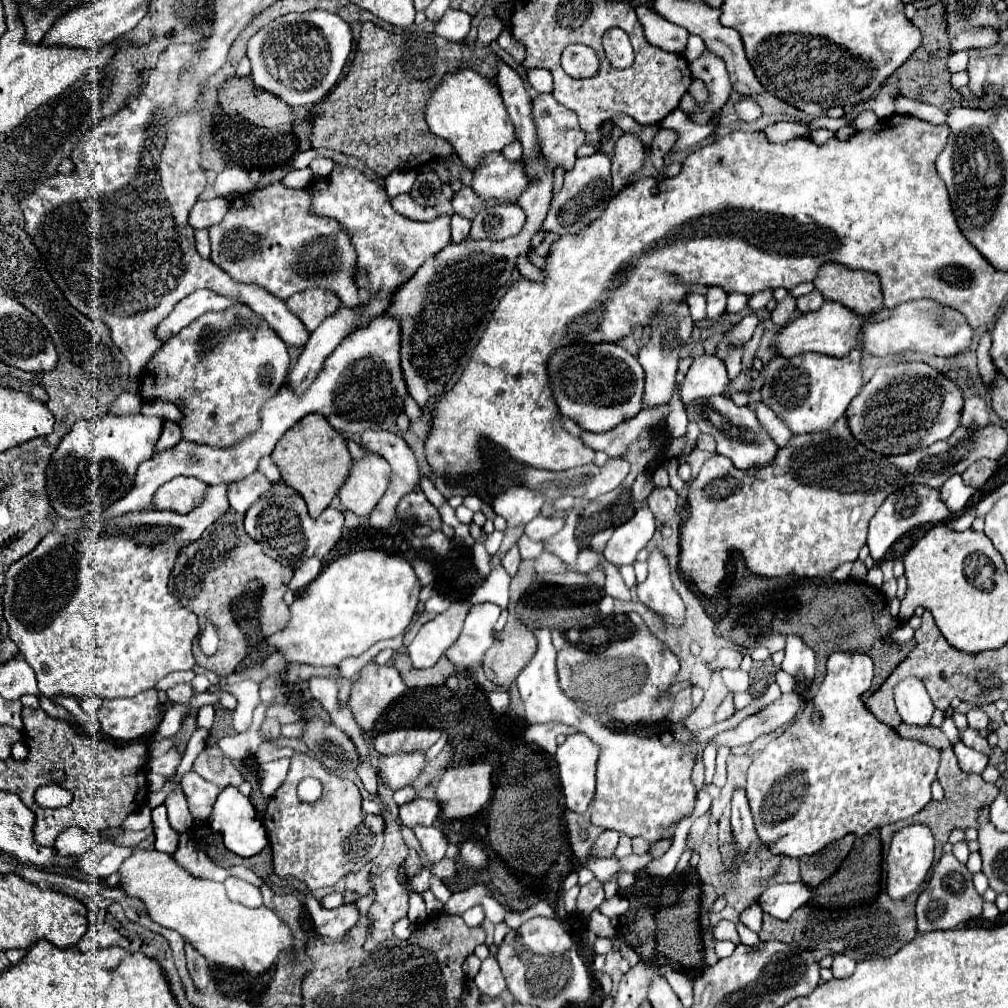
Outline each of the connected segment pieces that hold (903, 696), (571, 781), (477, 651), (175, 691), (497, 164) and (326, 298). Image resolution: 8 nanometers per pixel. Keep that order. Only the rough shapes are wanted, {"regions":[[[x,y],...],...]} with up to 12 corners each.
{"regions":[[[922,680],[894,686],[902,722],[930,724],[934,706]],[[584,734],[558,746],[566,806],[584,812],[594,798],[600,746]],[[500,606],[470,608],[446,658],[458,668],[482,660],[494,640]],[[178,684],[166,694],[172,702],[184,704],[192,698],[190,684]],[[486,156],[472,190],[516,202],[528,184],[524,162]],[[310,288],[286,300],[314,332],[342,302],[336,292]]]}

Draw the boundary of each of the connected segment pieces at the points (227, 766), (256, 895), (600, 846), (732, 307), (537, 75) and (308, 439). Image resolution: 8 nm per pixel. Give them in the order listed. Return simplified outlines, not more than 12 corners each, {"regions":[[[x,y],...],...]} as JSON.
{"regions":[[[206,746],[194,770],[218,788],[240,786],[242,772],[216,746]],[[228,878],[230,900],[262,906],[262,892],[240,878]],[[604,830],[594,846],[600,858],[612,858],[620,834]],[[730,294],[726,312],[736,314],[746,308],[746,294]],[[528,70],[528,82],[540,94],[552,92],[546,70]],[[306,416],[272,452],[318,518],[352,468],[346,438]]]}

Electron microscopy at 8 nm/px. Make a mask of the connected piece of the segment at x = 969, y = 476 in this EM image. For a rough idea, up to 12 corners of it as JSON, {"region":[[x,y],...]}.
{"region":[[978,460],[962,474],[978,488],[996,472],[996,460]]}

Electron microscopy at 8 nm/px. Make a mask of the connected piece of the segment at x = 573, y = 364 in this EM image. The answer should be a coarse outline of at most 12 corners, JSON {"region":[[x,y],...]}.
{"region":[[618,344],[550,360],[560,414],[608,432],[642,410],[644,370]]}

